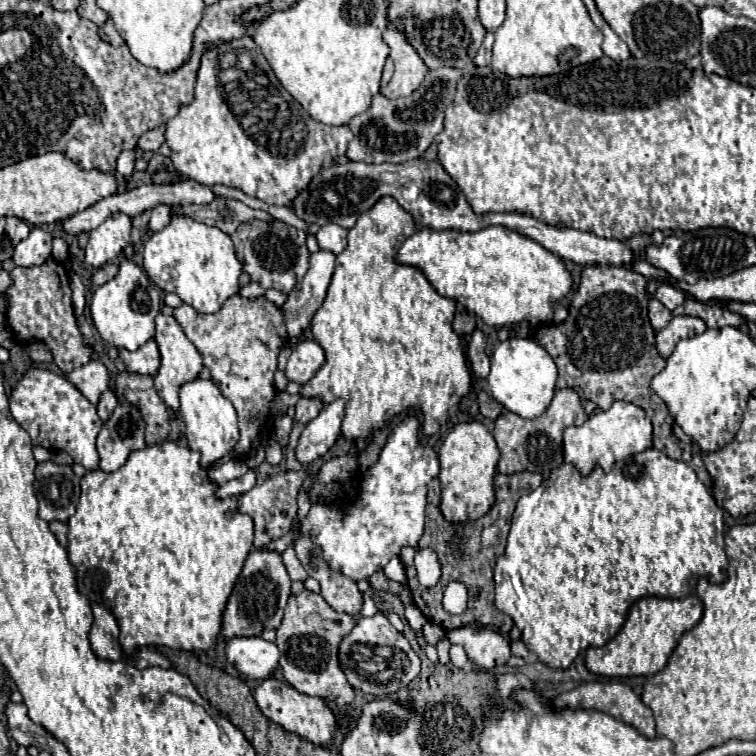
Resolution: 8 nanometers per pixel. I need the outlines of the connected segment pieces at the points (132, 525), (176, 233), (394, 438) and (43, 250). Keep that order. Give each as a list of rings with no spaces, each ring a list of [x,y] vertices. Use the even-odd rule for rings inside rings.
[[[164,441],[162,445],[146,447],[140,451],[134,451],[128,461],[114,473],[104,473],[100,469],[88,471],[80,481],[82,493],[76,507],[76,513],[68,519],[68,557],[72,565],[76,567],[76,581],[78,591],[88,597],[92,603],[100,603],[106,609],[112,611],[112,615],[118,621],[120,627],[120,645],[126,655],[138,653],[142,647],[148,645],[164,645],[170,649],[182,649],[182,651],[208,651],[214,649],[220,639],[222,629],[222,615],[228,603],[228,597],[232,593],[232,587],[242,571],[244,559],[252,549],[254,539],[254,525],[252,519],[244,513],[238,513],[236,497],[232,499],[216,499],[212,491],[216,489],[212,483],[206,481],[206,469],[200,467],[200,455],[198,451],[192,451],[188,447],[178,445],[176,441]]]
[[[190,217],[174,219],[144,245],[144,271],[162,291],[176,293],[198,313],[216,313],[226,299],[240,293],[242,263],[236,259],[232,239],[218,227],[202,225]]]
[[[408,415],[392,429],[380,451],[378,463],[360,483],[358,501],[348,509],[338,509],[336,503],[312,505],[300,533],[308,533],[314,543],[322,547],[322,555],[330,569],[354,581],[368,579],[394,555],[400,555],[402,547],[418,545],[424,533],[426,485],[436,475],[438,457],[432,447],[422,445],[418,437],[418,419]]]
[[[32,229],[30,235],[14,249],[14,263],[18,267],[38,267],[52,257],[52,235],[44,229]]]

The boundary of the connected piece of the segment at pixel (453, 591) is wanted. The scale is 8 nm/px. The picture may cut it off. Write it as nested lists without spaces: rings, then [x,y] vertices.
[[[450,581],[444,589],[444,599],[442,599],[444,609],[452,615],[462,615],[466,611],[466,601],[468,601],[468,591],[464,583]]]

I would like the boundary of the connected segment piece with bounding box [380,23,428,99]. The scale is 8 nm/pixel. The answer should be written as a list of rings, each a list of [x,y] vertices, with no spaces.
[[[388,23],[384,31],[384,43],[390,47],[390,57],[394,61],[394,77],[380,91],[386,99],[398,99],[412,95],[424,81],[426,67],[424,61],[404,43],[404,33],[400,31],[400,23]]]

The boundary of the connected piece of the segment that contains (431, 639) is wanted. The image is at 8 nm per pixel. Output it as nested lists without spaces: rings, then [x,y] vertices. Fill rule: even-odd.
[[[426,623],[426,625],[422,627],[422,631],[424,631],[424,637],[426,637],[426,641],[428,641],[430,645],[436,645],[440,639],[446,637],[446,631],[444,631],[440,625],[434,625],[434,623]]]

